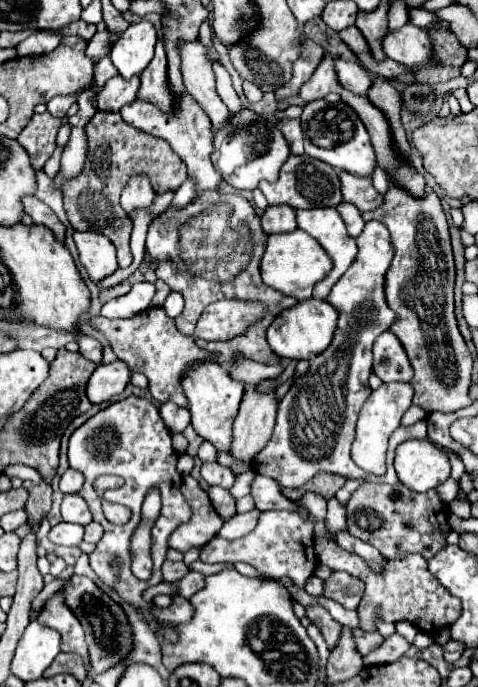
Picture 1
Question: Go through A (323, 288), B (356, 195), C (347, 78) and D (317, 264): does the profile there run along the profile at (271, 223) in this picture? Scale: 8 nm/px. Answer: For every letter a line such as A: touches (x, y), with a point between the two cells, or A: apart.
A: touches (295, 219)
B: apart
C: apart
D: touches (283, 232)

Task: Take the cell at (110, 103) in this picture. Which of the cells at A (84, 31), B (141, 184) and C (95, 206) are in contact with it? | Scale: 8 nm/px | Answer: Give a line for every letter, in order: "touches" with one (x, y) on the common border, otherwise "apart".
A: apart
B: apart
C: touches (108, 111)

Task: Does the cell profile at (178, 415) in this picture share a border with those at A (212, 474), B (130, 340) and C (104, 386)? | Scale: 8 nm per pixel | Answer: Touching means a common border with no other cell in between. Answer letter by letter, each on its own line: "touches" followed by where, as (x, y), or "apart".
A: apart
B: touches (174, 403)
C: apart

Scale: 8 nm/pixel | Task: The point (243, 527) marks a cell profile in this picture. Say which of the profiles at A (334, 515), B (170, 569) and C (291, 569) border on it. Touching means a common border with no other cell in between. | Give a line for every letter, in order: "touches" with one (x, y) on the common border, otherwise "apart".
A: apart
B: apart
C: touches (245, 534)

